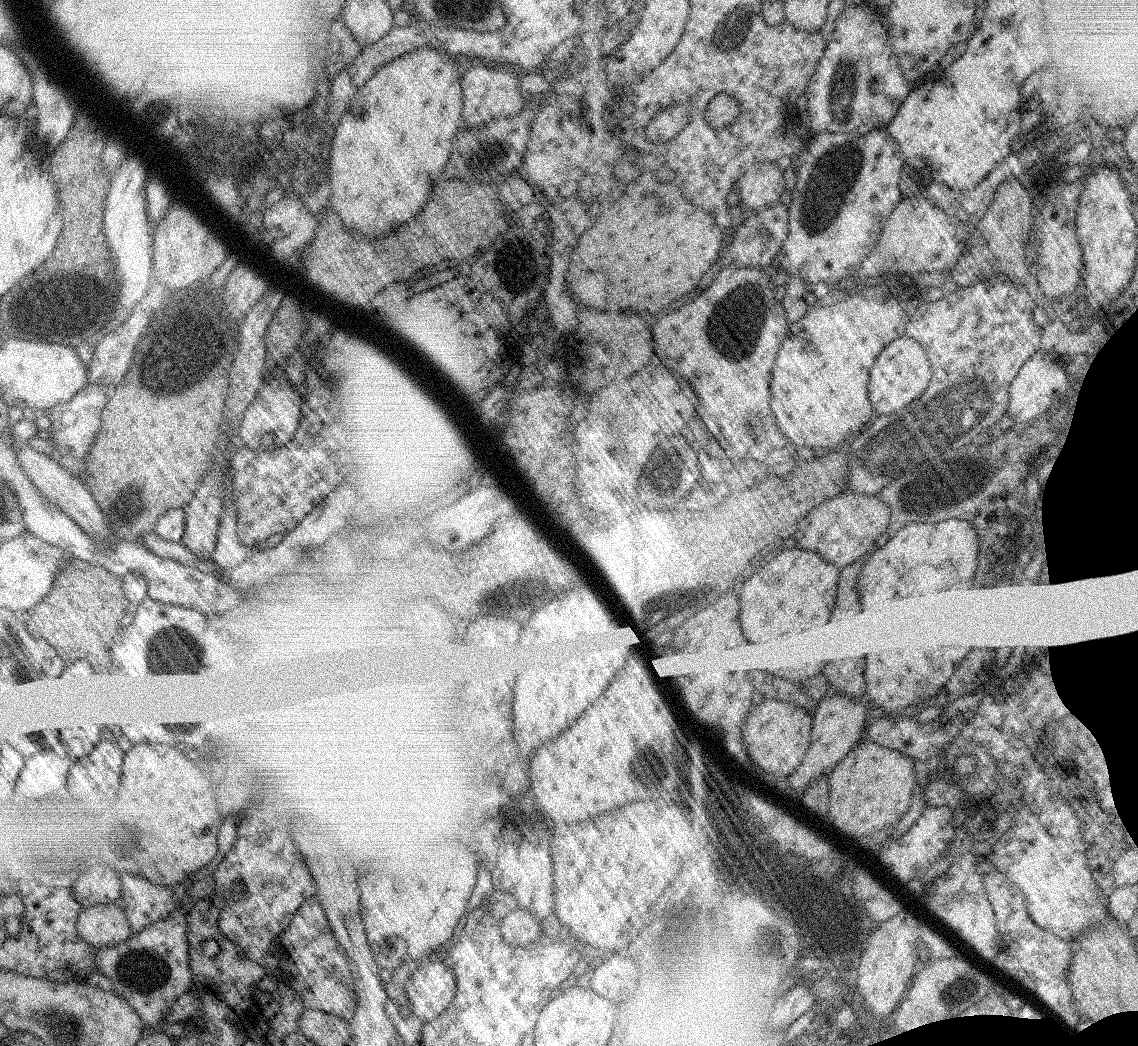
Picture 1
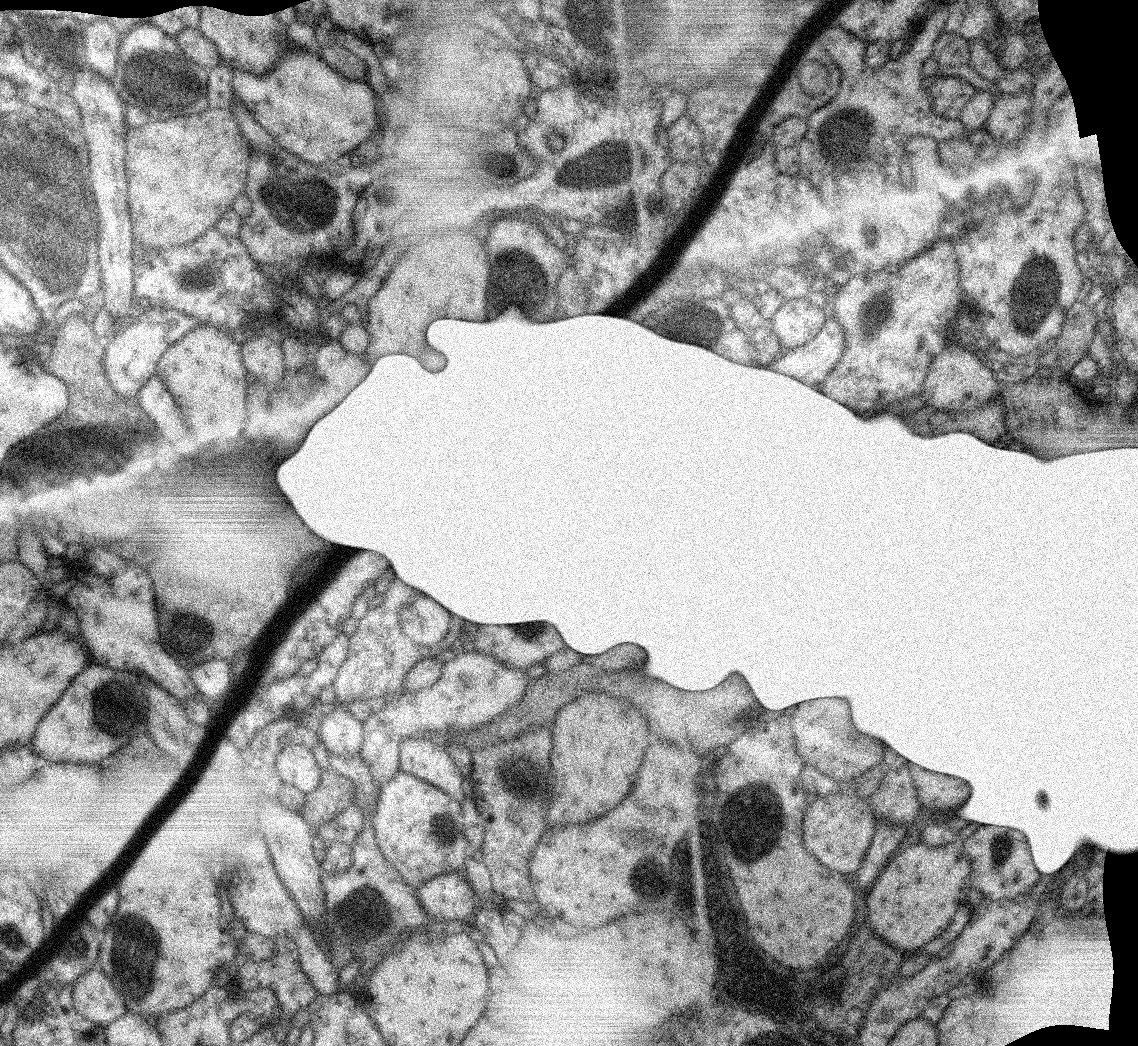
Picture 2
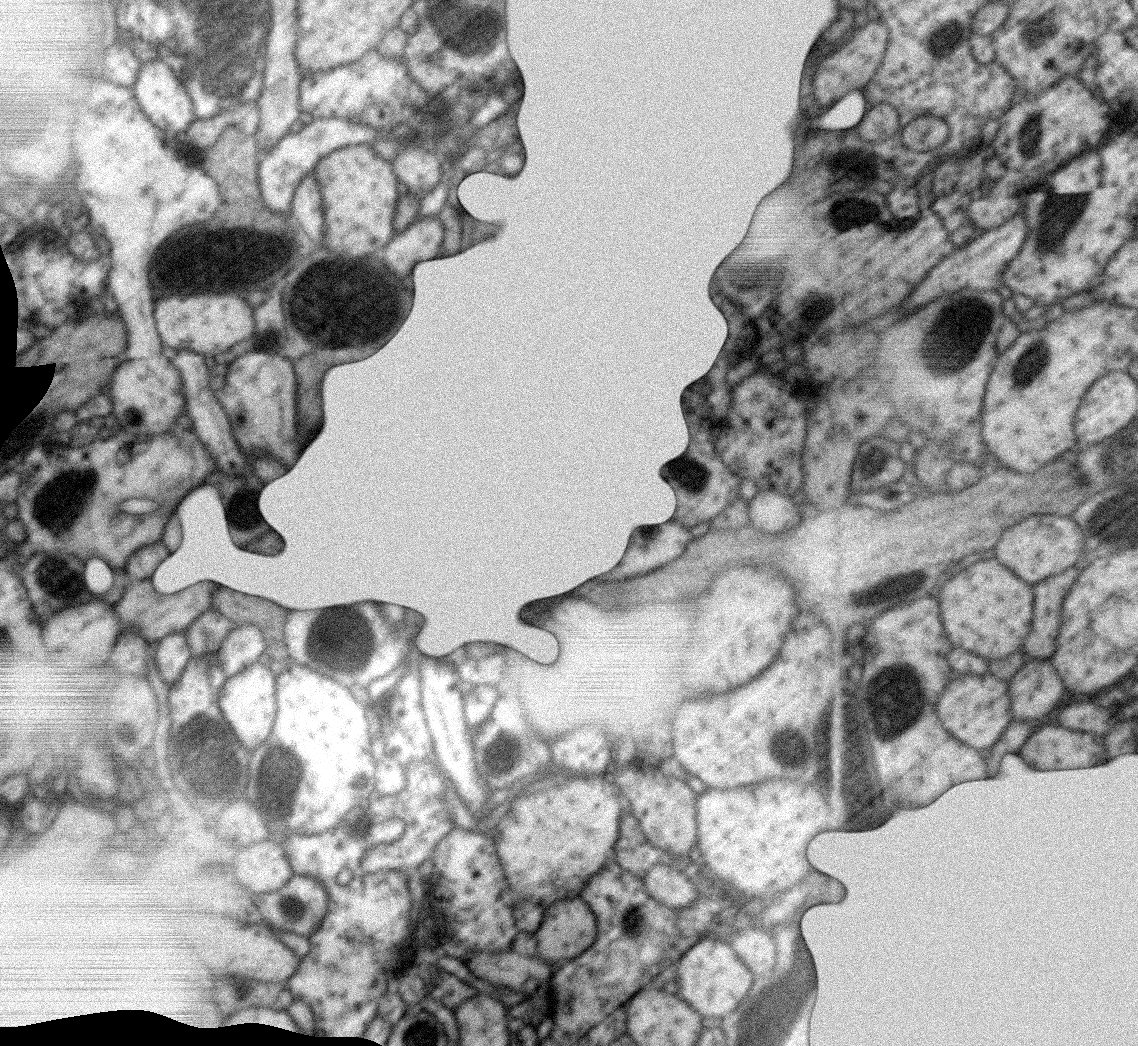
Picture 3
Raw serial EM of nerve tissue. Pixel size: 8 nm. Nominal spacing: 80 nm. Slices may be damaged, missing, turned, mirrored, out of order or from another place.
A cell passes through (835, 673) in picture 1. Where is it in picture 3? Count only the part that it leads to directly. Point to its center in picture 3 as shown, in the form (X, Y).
(1043, 641)

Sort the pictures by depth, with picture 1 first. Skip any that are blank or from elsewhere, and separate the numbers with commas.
1, 3, 2

